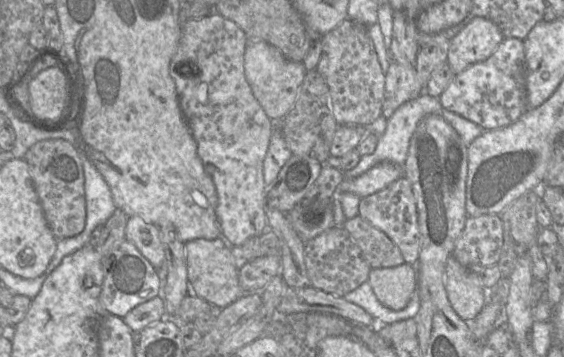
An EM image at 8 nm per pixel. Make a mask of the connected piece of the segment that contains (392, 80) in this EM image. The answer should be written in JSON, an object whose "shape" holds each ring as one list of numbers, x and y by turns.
{"shape":[[391,61,385,75,382,115,388,119,407,101,420,96,425,85,420,81,415,67,403,66]]}

